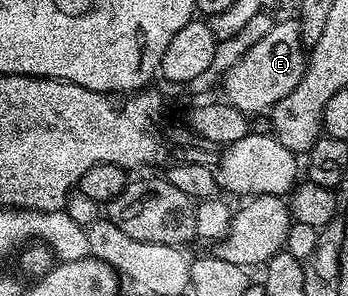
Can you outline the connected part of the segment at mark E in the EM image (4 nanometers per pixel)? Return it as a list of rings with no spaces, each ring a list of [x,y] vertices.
[[[293,20],[293,22],[277,22],[265,35],[262,36],[258,42],[253,42],[249,46],[249,51],[230,68],[225,74],[225,94],[223,94],[224,101],[233,105],[239,112],[248,116],[264,115],[266,112],[272,111],[275,104],[279,104],[279,100],[283,100],[283,96],[287,96],[287,92],[295,92],[295,84],[299,84],[305,75],[305,68],[307,65],[307,50],[301,45],[301,24],[300,21]]]

